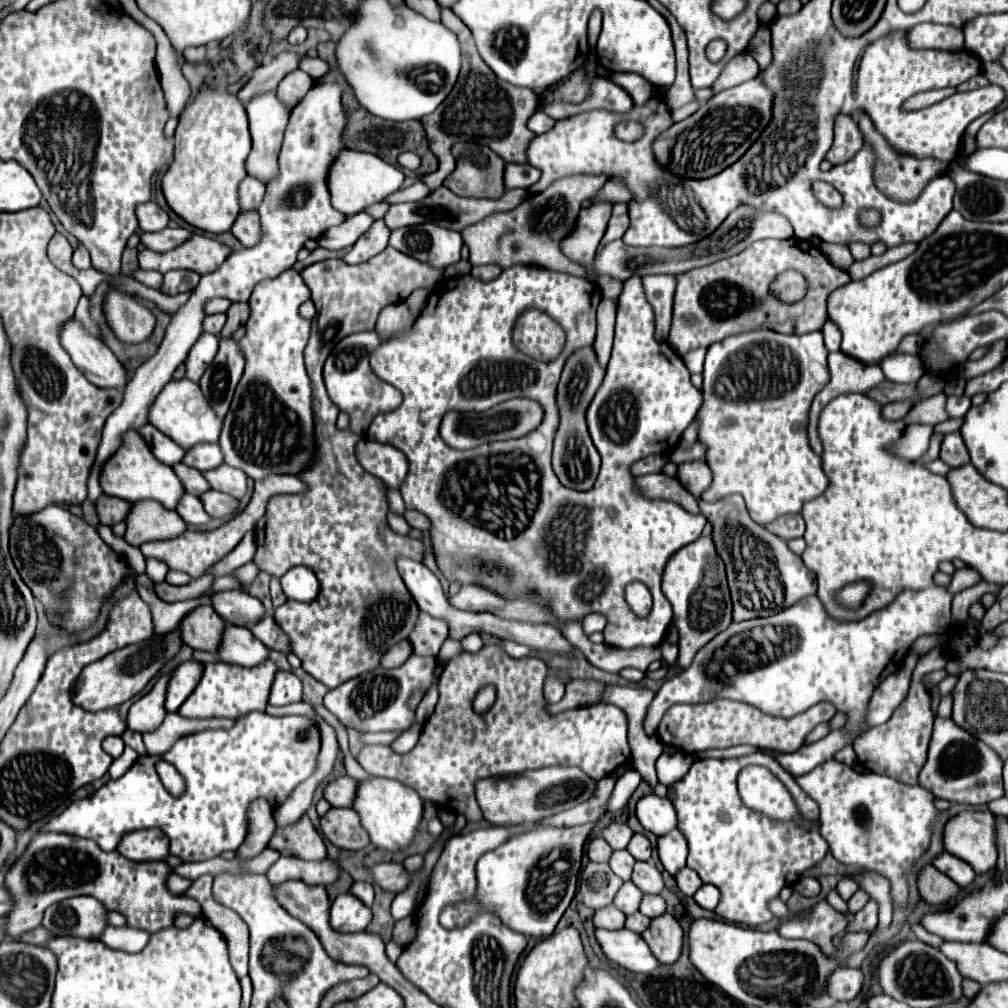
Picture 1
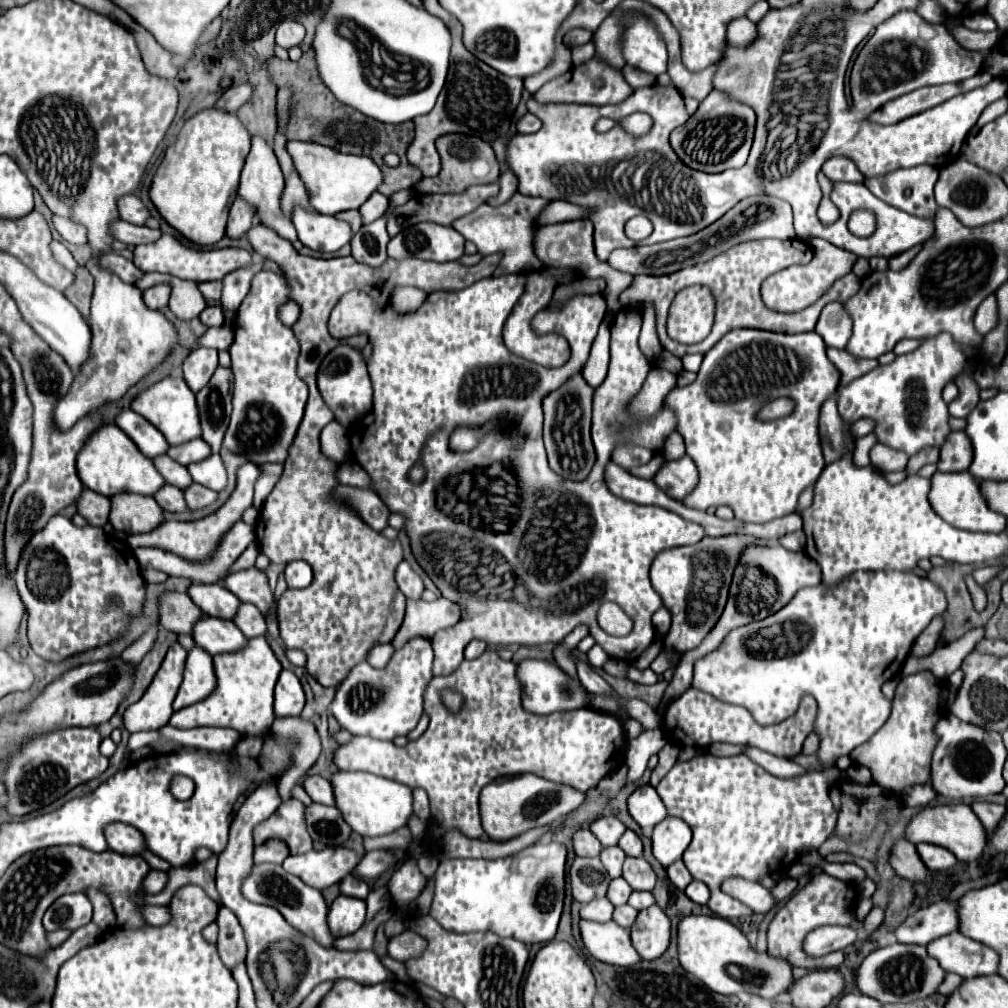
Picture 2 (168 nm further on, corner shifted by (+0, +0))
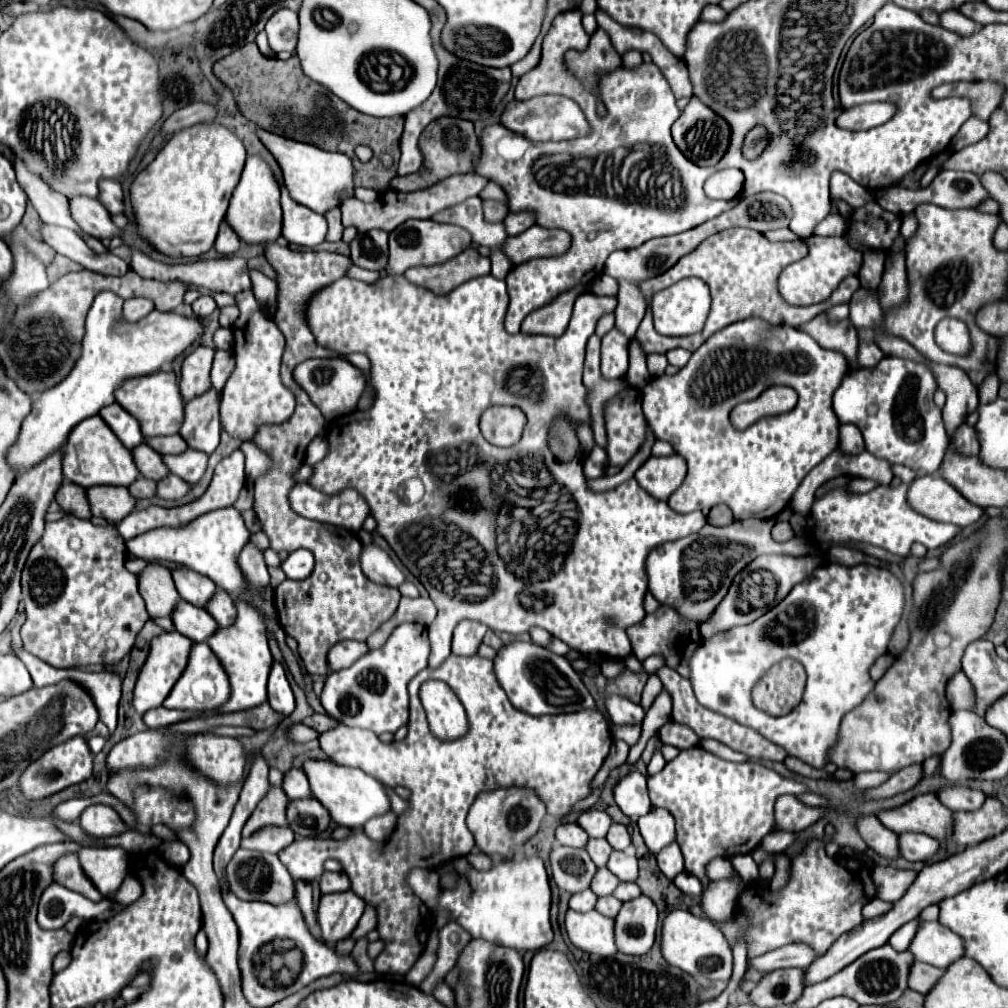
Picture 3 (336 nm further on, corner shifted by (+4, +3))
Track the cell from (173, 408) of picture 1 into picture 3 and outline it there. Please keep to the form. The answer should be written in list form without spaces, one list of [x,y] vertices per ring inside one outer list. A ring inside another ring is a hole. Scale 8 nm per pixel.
[[[158,371],[156,375],[152,373],[138,379],[128,379],[120,387],[120,391],[116,391],[116,403],[120,403],[128,413],[132,413],[140,421],[142,433],[146,437],[176,435],[184,423],[184,399],[180,395],[178,377],[174,373]]]

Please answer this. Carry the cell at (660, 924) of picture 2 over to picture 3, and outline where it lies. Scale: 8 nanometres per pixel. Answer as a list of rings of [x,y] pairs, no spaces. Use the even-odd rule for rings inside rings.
[[[640,895],[626,901],[616,917],[616,947],[626,955],[644,955],[652,949],[658,929],[658,909]]]

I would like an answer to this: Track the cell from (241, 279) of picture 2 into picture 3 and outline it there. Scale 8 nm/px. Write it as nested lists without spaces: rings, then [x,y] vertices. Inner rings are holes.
[[[226,305],[220,309],[220,325],[230,327],[238,317],[238,307],[236,305]]]

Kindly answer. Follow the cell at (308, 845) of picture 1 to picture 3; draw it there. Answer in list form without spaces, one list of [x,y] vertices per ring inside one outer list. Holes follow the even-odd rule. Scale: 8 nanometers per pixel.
[[[270,787],[270,789],[272,791],[268,791],[268,795],[264,797],[264,801],[258,803],[258,807],[250,815],[248,823],[244,825],[242,837],[250,837],[252,833],[256,833],[258,829],[268,827],[268,825],[288,827],[286,807],[288,807],[290,799],[288,799],[288,795],[284,795],[284,791],[280,787]]]

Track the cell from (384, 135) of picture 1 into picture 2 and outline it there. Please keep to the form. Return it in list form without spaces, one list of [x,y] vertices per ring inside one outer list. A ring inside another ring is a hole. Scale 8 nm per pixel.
[[[308,50],[302,54],[298,62],[292,60],[278,60],[276,56],[268,60],[268,74],[270,80],[278,88],[288,88],[292,92],[290,100],[290,118],[286,122],[284,134],[288,140],[306,140],[306,142],[320,142],[322,146],[330,146],[338,152],[344,154],[358,154],[358,156],[370,156],[380,170],[384,170],[384,180],[378,188],[380,194],[392,196],[398,190],[412,188],[416,180],[422,178],[420,170],[414,170],[414,166],[408,164],[406,160],[406,150],[414,138],[414,124],[412,122],[402,122],[402,124],[384,124],[376,122],[374,118],[368,118],[360,114],[358,110],[344,106],[334,98],[334,94],[320,82],[320,76],[316,74],[316,64],[314,64],[314,50]],[[386,152],[396,152],[400,156],[400,166],[398,168],[388,168],[382,162],[382,156]]]

